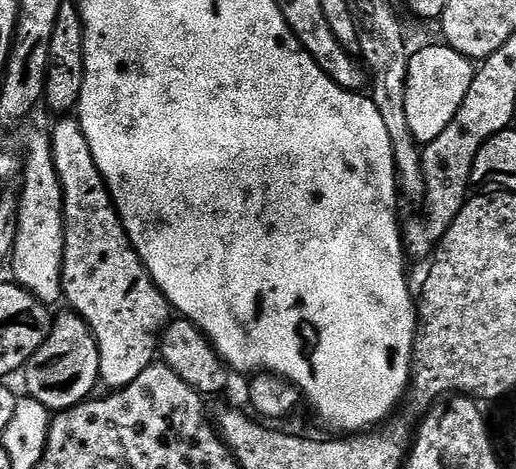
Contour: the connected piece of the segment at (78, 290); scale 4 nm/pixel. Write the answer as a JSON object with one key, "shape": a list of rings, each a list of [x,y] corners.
{"shape":[[[62,118],[58,125],[55,126],[54,132],[49,133],[50,145],[54,147],[54,161],[58,164],[58,174],[62,178],[62,194],[64,196],[64,210],[62,218],[66,221],[66,241],[64,242],[64,258],[62,259],[62,294],[67,304],[73,311],[78,313],[81,320],[90,327],[92,334],[98,343],[100,350],[100,374],[99,381],[103,385],[107,384],[107,389],[117,390],[128,386],[132,382],[136,382],[136,378],[140,378],[140,374],[144,374],[144,370],[148,370],[148,366],[155,363],[158,356],[158,342],[165,330],[166,325],[172,319],[172,309],[166,300],[166,295],[158,289],[156,282],[148,274],[148,270],[144,266],[144,262],[139,258],[138,252],[130,244],[128,234],[122,225],[122,219],[118,216],[118,211],[114,209],[114,200],[110,197],[110,191],[106,188],[104,178],[100,174],[100,170],[96,166],[96,162],[92,158],[92,150],[88,146],[88,138],[84,138],[84,130],[78,124],[77,119]]]}

